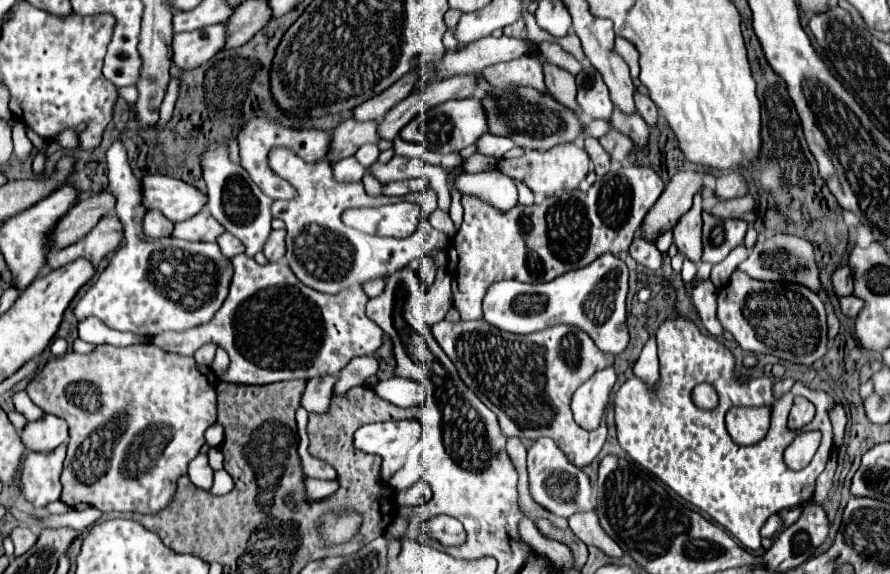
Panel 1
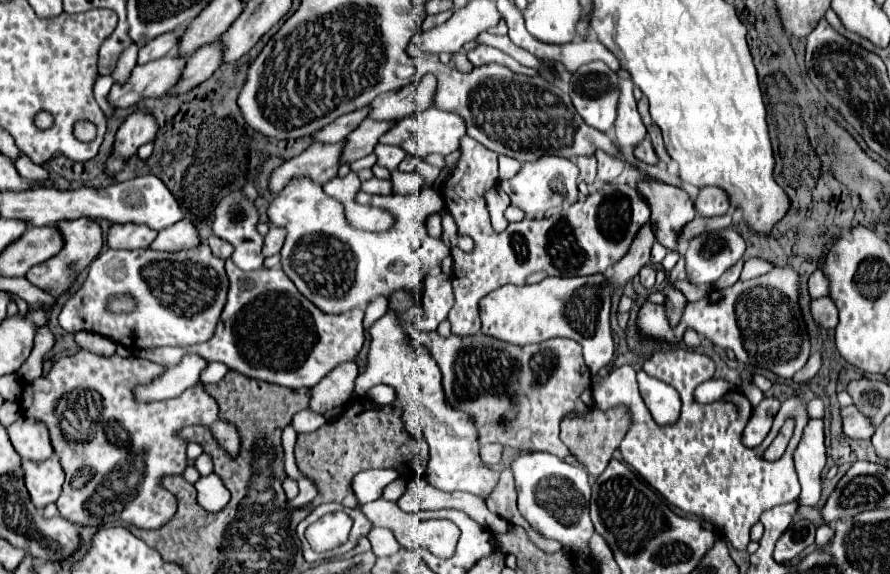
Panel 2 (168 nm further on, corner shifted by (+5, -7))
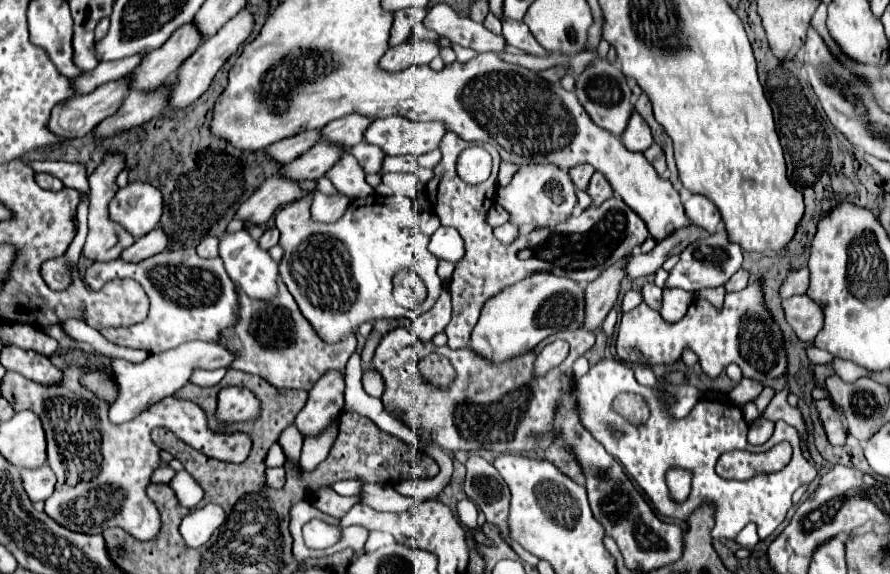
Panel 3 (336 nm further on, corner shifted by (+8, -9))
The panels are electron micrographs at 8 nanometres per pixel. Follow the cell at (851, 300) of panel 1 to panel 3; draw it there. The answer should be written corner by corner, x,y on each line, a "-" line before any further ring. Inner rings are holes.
793,296
783,300
785,316
801,340
813,340
823,328
823,310
809,296

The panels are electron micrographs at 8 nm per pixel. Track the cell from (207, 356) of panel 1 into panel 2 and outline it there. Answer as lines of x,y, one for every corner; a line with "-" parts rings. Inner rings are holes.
184,354
178,364
162,364
162,374
152,378
146,384
134,386
136,402
154,402
168,400
180,396
184,390
196,386
200,382
200,372
208,366
208,362
198,354

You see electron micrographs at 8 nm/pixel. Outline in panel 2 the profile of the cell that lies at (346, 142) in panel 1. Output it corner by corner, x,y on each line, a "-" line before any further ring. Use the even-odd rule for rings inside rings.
342,142
334,146
310,146
300,156
286,160
278,166
268,178
268,192
272,196
280,194
284,186
290,184
294,178
310,178
316,184
326,184
338,172
338,158
342,154

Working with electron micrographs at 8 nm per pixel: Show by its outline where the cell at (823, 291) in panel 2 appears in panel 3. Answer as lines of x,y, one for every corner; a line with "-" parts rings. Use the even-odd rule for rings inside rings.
807,268
795,270
787,276
787,280
781,286
781,298
791,298
797,294
807,294
807,284
809,284
809,272

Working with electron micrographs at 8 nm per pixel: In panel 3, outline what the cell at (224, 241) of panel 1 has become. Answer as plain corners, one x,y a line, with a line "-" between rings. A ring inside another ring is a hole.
207,236
199,242
197,246
197,254
201,258
215,258
219,256
219,238
217,236

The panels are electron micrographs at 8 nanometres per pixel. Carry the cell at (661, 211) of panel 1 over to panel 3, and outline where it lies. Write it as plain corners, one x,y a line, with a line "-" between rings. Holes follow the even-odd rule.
623,260
623,264
613,264
611,268
607,268
607,272
603,272
597,280
593,280
585,288
585,306
587,306
585,328
587,330
595,330
597,326
601,326
609,310
615,306
619,298
621,282
627,276
623,268
627,268
627,260

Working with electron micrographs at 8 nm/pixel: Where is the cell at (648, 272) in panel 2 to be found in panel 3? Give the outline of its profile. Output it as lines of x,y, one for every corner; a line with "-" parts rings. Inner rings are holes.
647,282
641,292
643,292
643,300
645,300
651,308
659,310
659,306
661,306
661,288
657,288
653,282

